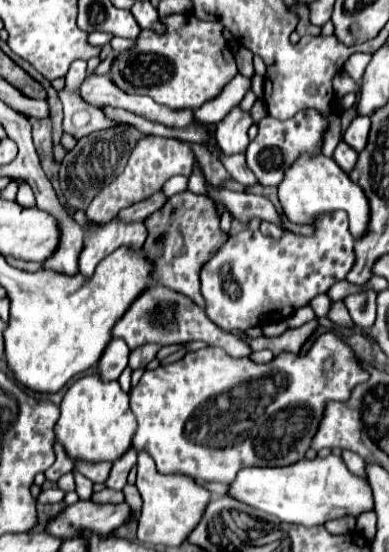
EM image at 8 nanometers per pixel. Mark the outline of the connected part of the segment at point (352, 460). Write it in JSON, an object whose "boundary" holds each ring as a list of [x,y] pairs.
{"boundary":[[[343,452],[343,460],[345,460],[347,468],[349,468],[355,476],[361,476],[363,480],[367,480],[367,472],[365,472],[365,462],[363,462],[363,458],[355,456],[353,452]]]}

